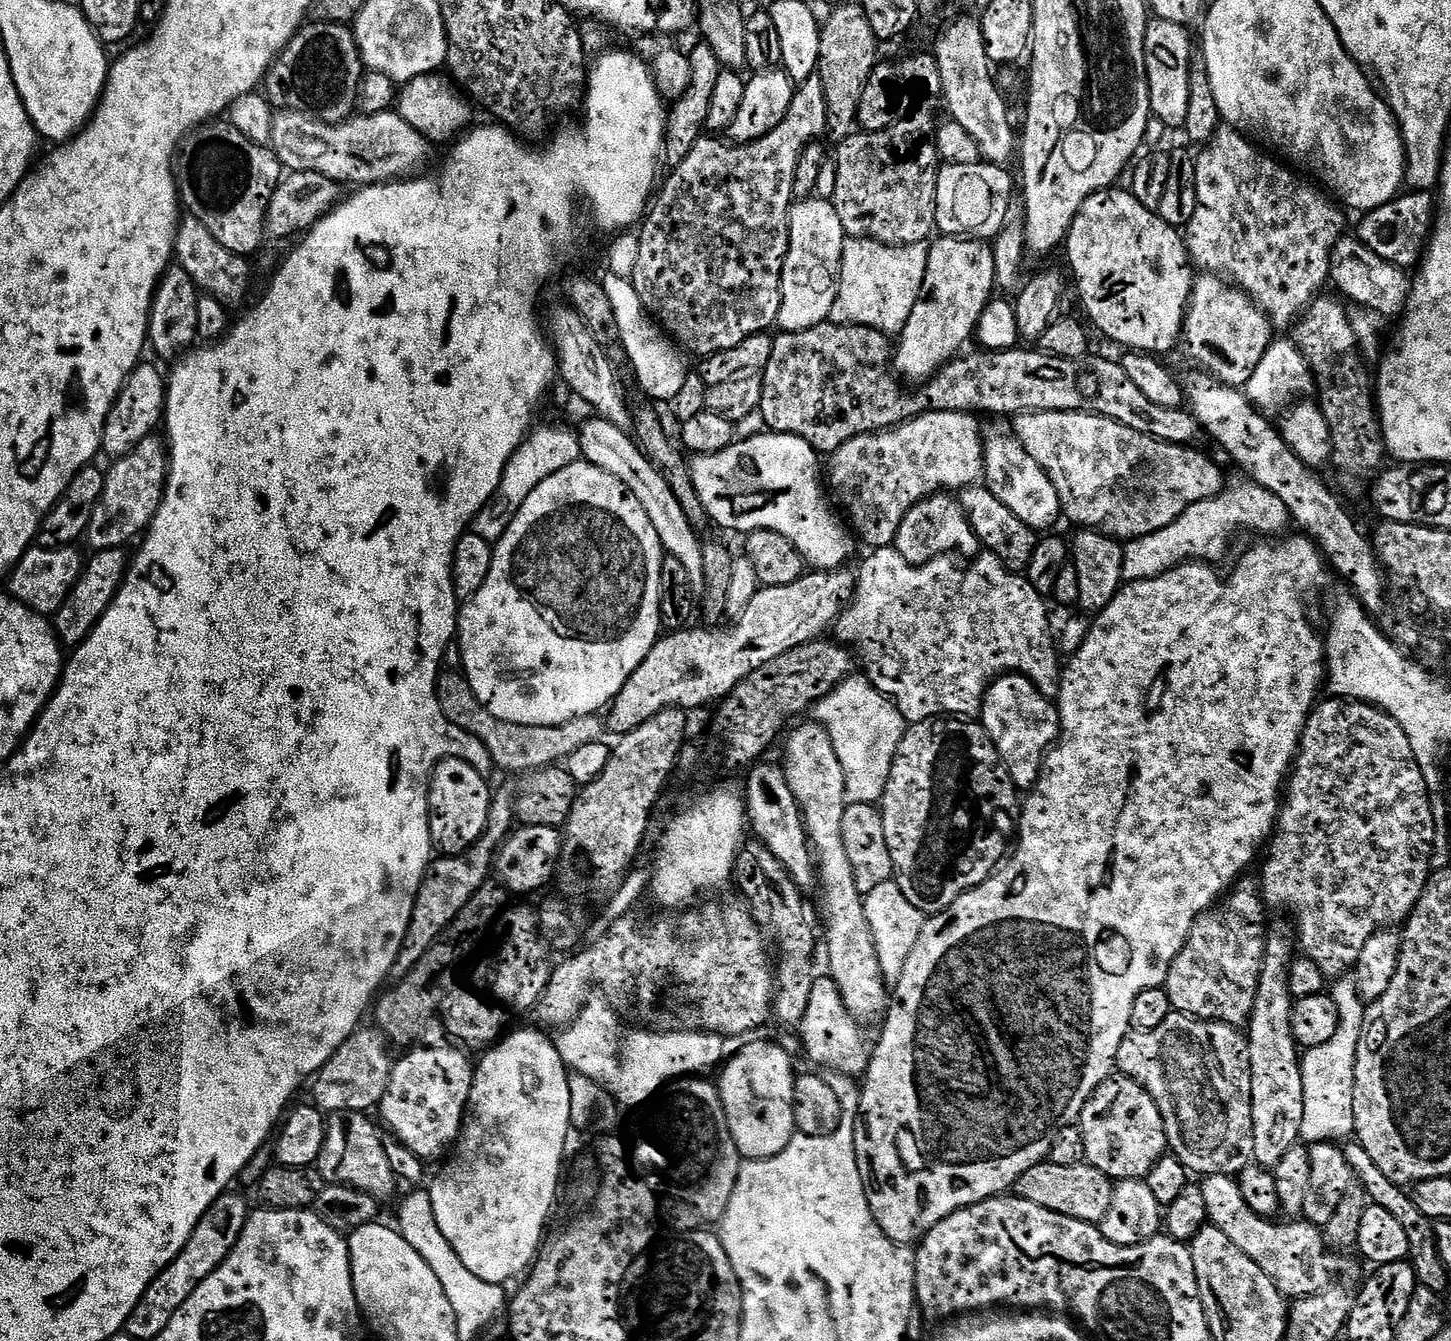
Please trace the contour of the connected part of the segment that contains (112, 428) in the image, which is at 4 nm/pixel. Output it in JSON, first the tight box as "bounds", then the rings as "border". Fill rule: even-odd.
{"bounds":[103,362,166,458],"border":[[[141,362],[126,378],[122,390],[112,403],[110,414],[104,423],[103,455],[119,458],[129,456],[147,436],[153,435],[161,427],[166,399],[166,376],[152,364]]]}

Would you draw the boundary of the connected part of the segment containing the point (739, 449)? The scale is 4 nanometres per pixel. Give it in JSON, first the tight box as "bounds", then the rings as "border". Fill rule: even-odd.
{"bounds":[690,430,857,570],"border":[[[764,430],[761,436],[737,439],[721,452],[693,455],[690,467],[694,488],[713,525],[741,534],[774,530],[790,538],[813,569],[840,570],[847,565],[844,563],[851,558],[857,541],[849,525],[845,521],[844,525],[824,501],[819,459],[810,442],[788,432]]]}

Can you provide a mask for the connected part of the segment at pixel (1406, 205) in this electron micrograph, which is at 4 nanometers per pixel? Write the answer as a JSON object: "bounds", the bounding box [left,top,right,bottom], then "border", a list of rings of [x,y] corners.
{"bounds":[1354,190,1434,270],"border":[[[1412,190],[1407,194],[1409,196],[1404,196],[1405,194],[1397,195],[1396,199],[1389,202],[1389,204],[1384,204],[1381,208],[1374,209],[1373,212],[1363,213],[1359,217],[1360,225],[1354,229],[1354,235],[1357,240],[1361,240],[1370,250],[1374,250],[1374,254],[1378,254],[1378,258],[1386,258],[1386,262],[1390,262],[1394,266],[1412,270],[1421,263],[1428,237],[1432,230],[1434,223],[1434,196],[1428,190]]]}

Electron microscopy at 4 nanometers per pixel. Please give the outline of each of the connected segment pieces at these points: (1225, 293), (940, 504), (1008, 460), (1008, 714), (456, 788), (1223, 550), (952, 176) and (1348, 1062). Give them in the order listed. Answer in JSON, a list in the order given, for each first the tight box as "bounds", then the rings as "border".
[{"bounds":[1182,272,1274,388],"border":[[[1204,272],[1193,279],[1191,298],[1185,309],[1182,348],[1185,348],[1187,356],[1196,364],[1195,367],[1232,388],[1245,387],[1274,340],[1272,332],[1274,328],[1271,320],[1239,288],[1226,283],[1214,273]]]},{"bounds":[892,492,982,565],"border":[[[946,492],[933,493],[916,503],[903,516],[892,546],[898,549],[907,561],[916,565],[923,565],[942,555],[949,555],[960,547],[963,554],[968,556],[967,558],[978,556],[982,550],[981,542],[973,534],[968,516],[962,510],[959,499]]]},{"bounds":[983,422,1062,530],"border":[[[996,422],[992,429],[987,429],[984,437],[984,474],[983,479],[991,492],[999,498],[1026,526],[1037,530],[1052,530],[1056,524],[1056,519],[1061,519],[1062,509],[1058,490],[1054,486],[1051,476],[1042,470],[1034,458],[1026,450],[1019,437],[1010,431],[1009,425],[1004,422]]]},{"bounds":[982,674,1060,790],"border":[[[1023,674],[996,677],[984,696],[982,723],[1010,770],[1017,789],[1031,790],[1050,749],[1060,738],[1059,707]]]},{"bounds":[428,758,494,856],"border":[[[445,758],[436,765],[428,784],[428,829],[433,845],[439,851],[441,848],[444,856],[462,856],[480,840],[488,824],[494,795],[493,789],[488,789],[488,783],[473,764],[464,760]]]},{"bounds":[1123,477,1290,580],"border":[[[1242,477],[1229,479],[1227,486],[1217,496],[1208,500],[1191,504],[1178,519],[1170,522],[1162,530],[1158,530],[1149,536],[1139,536],[1136,540],[1129,540],[1123,545],[1123,574],[1124,580],[1149,580],[1155,576],[1169,572],[1185,562],[1217,562],[1228,552],[1228,543],[1239,532],[1280,532],[1287,524],[1290,524],[1289,512],[1281,498],[1275,496],[1270,490],[1260,487],[1251,479]]]},{"bounds":[936,162,1013,241],"border":[[[989,162],[966,165],[941,163],[936,173],[936,228],[946,236],[995,241],[1013,207],[1012,176],[1008,170]]]},{"bounds":[1300,1020,1361,1144],"border":[[[1342,1020],[1338,1026],[1338,1030],[1334,1032],[1333,1038],[1330,1038],[1329,1041],[1324,1042],[1320,1046],[1307,1049],[1303,1058],[1301,1059],[1301,1076],[1303,1086],[1303,1102],[1304,1102],[1304,1114],[1302,1116],[1302,1126],[1300,1132],[1300,1140],[1303,1143],[1313,1144],[1313,1143],[1323,1143],[1329,1141],[1330,1139],[1336,1138],[1332,1136],[1350,1136],[1355,1131],[1355,1124],[1353,1122],[1353,1092],[1354,1092],[1354,1070],[1356,1069],[1356,1060],[1357,1060],[1357,1044],[1360,1041],[1360,1029],[1361,1023],[1348,1022],[1348,1020]]]}]

